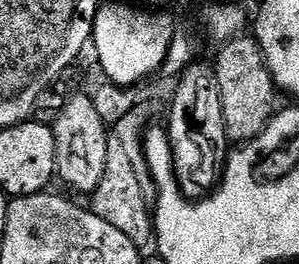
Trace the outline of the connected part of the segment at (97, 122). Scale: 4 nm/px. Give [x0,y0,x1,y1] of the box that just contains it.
[52,93,109,197]

